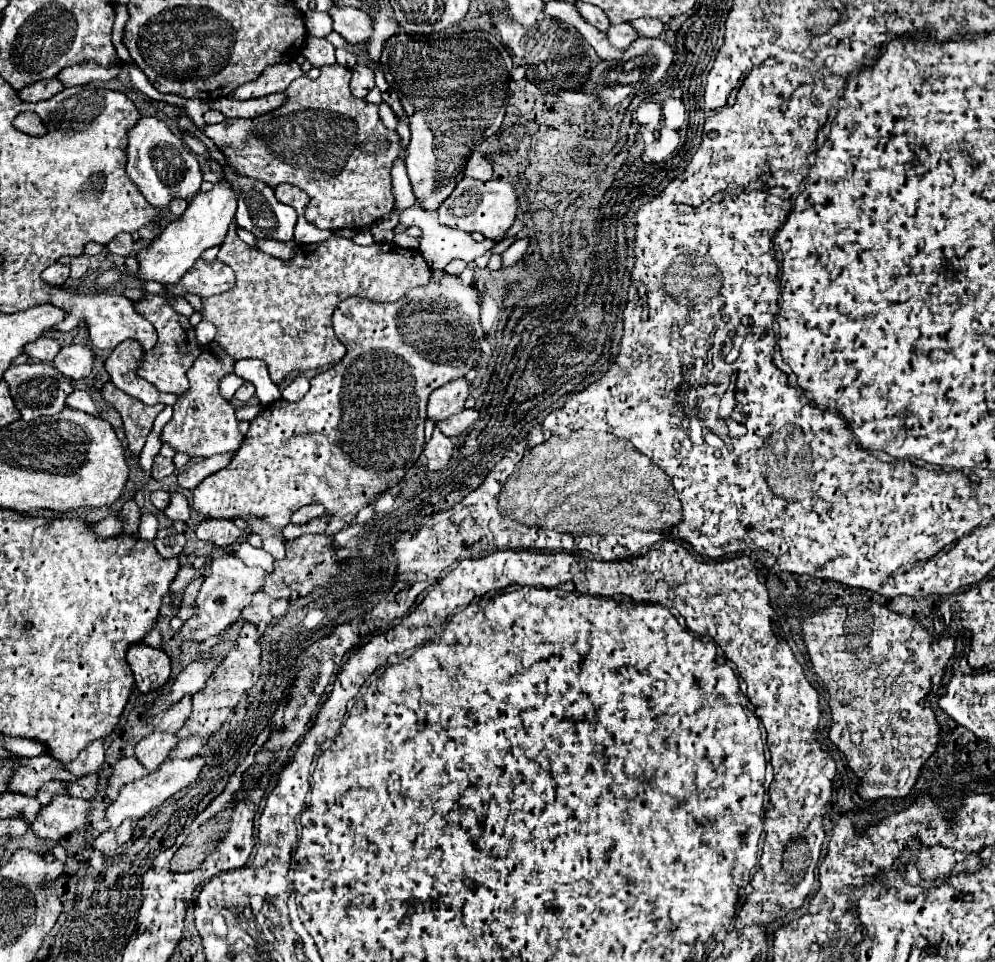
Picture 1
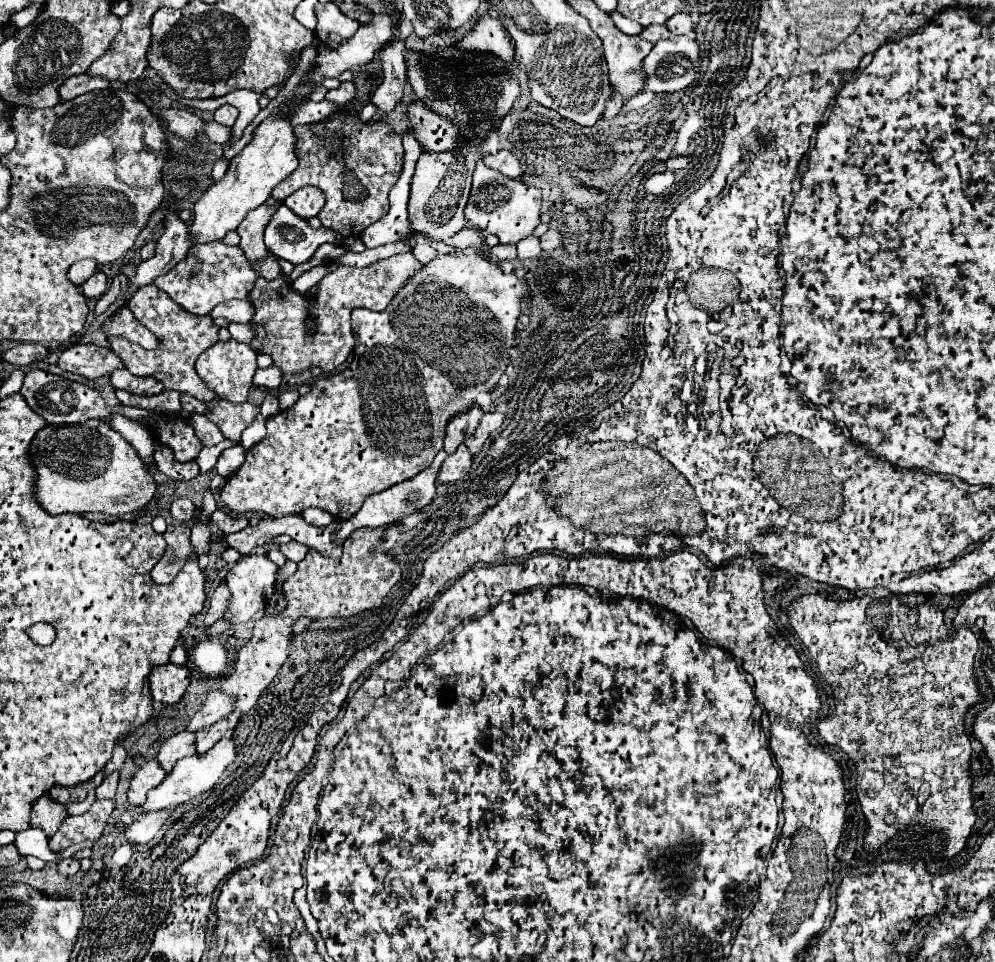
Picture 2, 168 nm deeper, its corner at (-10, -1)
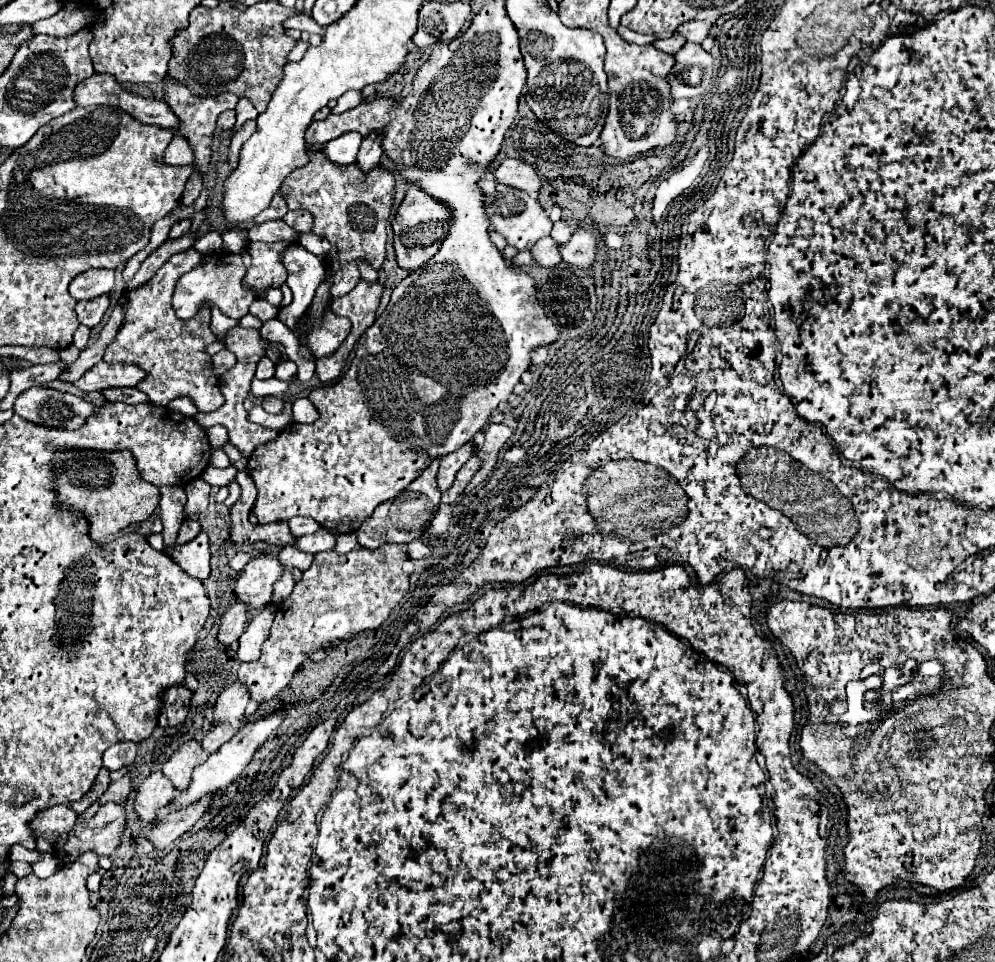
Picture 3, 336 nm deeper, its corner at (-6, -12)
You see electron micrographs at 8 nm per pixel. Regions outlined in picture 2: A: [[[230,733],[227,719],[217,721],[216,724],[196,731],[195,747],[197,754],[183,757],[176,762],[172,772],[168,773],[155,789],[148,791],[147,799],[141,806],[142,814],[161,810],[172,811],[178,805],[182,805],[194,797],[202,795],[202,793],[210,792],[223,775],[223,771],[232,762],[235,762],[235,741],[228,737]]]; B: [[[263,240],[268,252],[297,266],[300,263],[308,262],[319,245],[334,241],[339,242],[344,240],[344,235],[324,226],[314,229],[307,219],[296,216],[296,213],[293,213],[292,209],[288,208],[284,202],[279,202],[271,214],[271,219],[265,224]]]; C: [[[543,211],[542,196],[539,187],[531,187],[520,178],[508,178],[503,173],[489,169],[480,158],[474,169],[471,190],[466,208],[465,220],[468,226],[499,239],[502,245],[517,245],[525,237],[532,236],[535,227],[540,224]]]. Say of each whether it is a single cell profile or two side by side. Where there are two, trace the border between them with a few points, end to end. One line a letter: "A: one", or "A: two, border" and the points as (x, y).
A: two, border (227, 736), (224, 735), (205, 751), (197, 754)
B: one
C: one

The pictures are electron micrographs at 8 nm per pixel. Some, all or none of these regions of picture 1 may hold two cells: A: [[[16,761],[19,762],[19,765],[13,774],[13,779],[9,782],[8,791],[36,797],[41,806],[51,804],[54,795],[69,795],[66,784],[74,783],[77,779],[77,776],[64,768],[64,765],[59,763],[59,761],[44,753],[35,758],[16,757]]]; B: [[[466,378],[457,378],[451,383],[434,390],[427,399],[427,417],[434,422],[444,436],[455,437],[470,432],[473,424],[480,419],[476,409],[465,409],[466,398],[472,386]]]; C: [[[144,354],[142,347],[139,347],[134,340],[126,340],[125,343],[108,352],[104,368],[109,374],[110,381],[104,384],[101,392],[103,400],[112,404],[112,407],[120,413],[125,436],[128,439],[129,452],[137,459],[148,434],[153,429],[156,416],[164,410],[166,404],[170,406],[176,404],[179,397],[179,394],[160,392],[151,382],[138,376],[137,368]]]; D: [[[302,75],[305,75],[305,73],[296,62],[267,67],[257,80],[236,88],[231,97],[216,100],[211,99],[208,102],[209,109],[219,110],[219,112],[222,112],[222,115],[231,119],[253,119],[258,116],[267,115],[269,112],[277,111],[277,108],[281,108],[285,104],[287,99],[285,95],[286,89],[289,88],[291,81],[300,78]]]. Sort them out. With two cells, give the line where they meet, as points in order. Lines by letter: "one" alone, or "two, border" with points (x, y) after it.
A: two, border (65, 784), (58, 780), (47, 781), (37, 791), (36, 796)
B: two, border (465, 409), (457, 411), (436, 425)
C: two, border (110, 380), (122, 392), (132, 395), (146, 404), (158, 402), (165, 404)
D: two, border (284, 92), (277, 91), (260, 97), (241, 100), (231, 98)

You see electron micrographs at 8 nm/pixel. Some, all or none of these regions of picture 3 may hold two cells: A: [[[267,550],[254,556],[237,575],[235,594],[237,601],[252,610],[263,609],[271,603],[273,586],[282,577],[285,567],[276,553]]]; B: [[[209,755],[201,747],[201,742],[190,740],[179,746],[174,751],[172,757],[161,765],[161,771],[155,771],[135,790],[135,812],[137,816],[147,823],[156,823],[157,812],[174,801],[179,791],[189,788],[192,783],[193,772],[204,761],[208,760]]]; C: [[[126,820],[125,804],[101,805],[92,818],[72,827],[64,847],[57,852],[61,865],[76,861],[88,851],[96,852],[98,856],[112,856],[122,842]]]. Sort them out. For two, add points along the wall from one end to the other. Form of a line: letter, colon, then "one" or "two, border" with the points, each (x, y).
A: one
B: two, border (160, 771), (170, 781), (178, 791)
C: one

